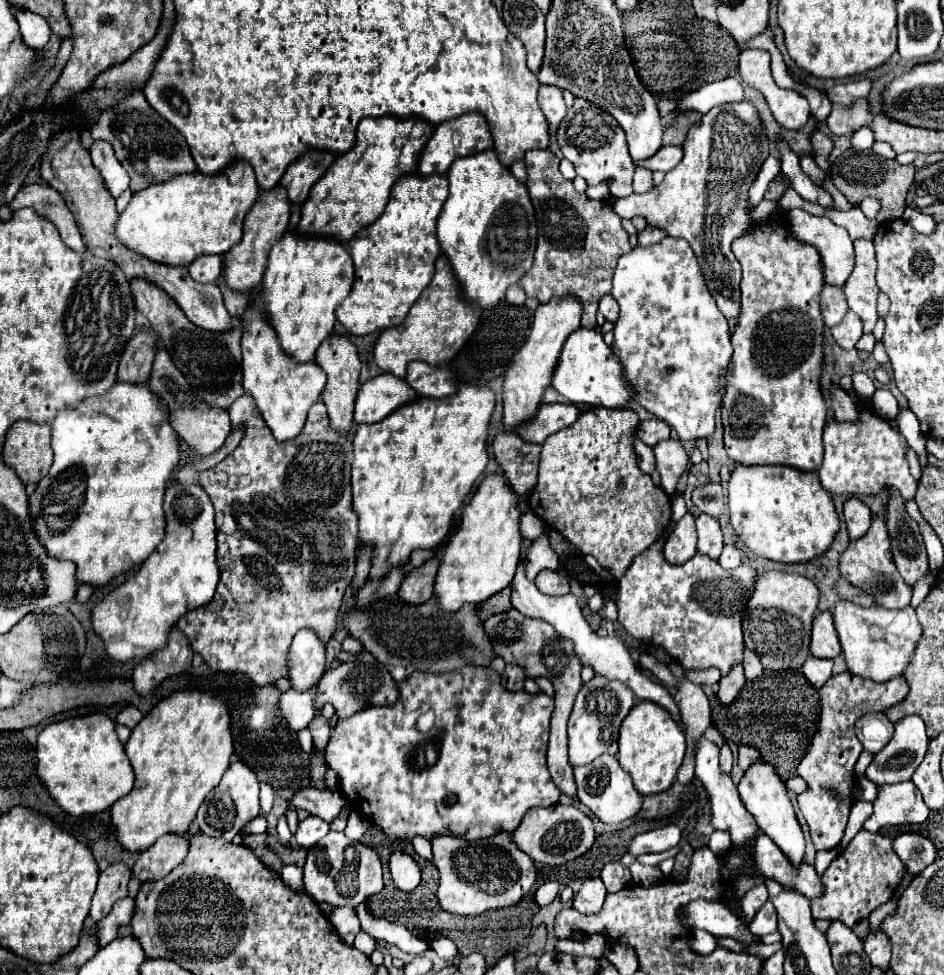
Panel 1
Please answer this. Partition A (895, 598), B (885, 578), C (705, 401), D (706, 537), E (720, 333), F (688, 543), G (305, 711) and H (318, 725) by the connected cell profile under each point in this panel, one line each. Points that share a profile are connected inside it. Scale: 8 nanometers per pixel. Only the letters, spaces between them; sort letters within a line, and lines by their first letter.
A B
C E
D
F
G
H

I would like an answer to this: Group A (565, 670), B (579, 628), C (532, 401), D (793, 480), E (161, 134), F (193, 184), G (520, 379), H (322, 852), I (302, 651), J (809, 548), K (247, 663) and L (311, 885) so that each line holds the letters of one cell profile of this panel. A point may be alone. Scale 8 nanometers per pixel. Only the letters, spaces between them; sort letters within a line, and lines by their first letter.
A
B
C G
D J
E
F
H L
I
K

